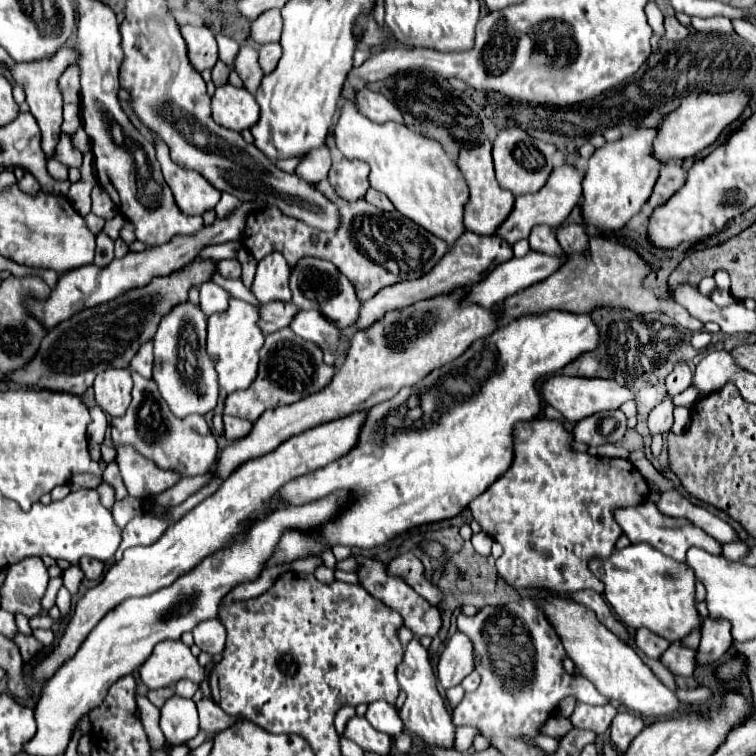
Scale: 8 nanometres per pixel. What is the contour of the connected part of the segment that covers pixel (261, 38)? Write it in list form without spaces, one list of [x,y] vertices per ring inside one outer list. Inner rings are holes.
[[[269,10],[269,12],[261,14],[261,18],[257,18],[251,24],[249,36],[257,44],[279,42],[279,36],[281,36],[281,12],[279,10]]]

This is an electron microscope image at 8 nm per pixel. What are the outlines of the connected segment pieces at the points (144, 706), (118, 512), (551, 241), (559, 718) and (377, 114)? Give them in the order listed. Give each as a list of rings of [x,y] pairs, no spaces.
[[[136,694],[137,706],[139,706],[139,714],[141,714],[141,722],[145,726],[145,732],[151,740],[151,746],[155,748],[163,748],[165,746],[165,736],[159,728],[159,710],[141,694]]]
[[[127,496],[123,498],[121,502],[115,502],[113,506],[113,520],[117,522],[117,526],[125,528],[125,524],[137,516],[141,512],[141,498],[133,498],[133,496]]]
[[[535,226],[529,236],[529,244],[533,250],[545,252],[545,254],[561,254],[561,246],[555,240],[555,232],[549,226]]]
[[[553,712],[553,714],[549,716],[549,720],[547,720],[547,724],[543,724],[543,728],[545,728],[545,730],[541,730],[541,734],[559,740],[559,738],[563,738],[563,736],[573,728],[573,724],[571,724],[569,718],[565,718],[563,714]]]
[[[369,88],[355,92],[355,106],[357,106],[357,110],[361,110],[361,114],[365,114],[369,120],[373,120],[377,124],[385,124],[387,120],[403,124],[401,112],[383,94],[373,92]]]

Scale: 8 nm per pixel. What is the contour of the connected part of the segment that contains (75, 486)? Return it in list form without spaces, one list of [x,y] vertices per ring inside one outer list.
[[[75,474],[71,480],[69,480],[69,488],[71,490],[79,490],[79,488],[97,488],[101,484],[99,478],[95,478],[93,474]]]

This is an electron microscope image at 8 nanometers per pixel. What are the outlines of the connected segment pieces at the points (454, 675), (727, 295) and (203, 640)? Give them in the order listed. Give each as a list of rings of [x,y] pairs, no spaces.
[[[455,632],[439,656],[437,678],[441,680],[441,688],[451,688],[461,684],[465,674],[473,670],[473,656],[475,648],[469,636],[465,636],[463,632]]]
[[[719,288],[713,292],[711,300],[713,300],[717,306],[721,306],[721,308],[731,306],[731,304],[735,304],[735,302],[737,302],[737,300],[731,296],[731,292],[727,292],[727,290],[719,290]]]
[[[211,618],[211,620],[205,620],[199,626],[195,626],[193,638],[195,638],[195,644],[203,652],[207,652],[211,656],[217,656],[225,648],[227,630],[225,630],[225,626],[217,618]]]

